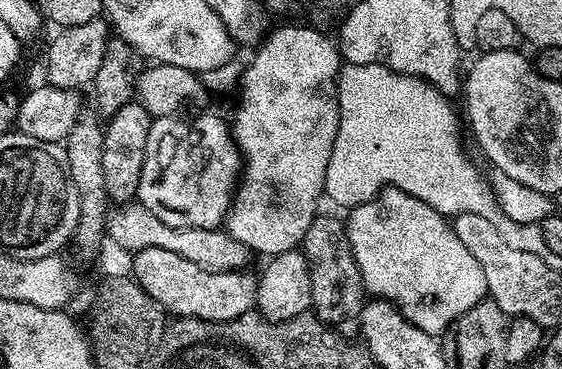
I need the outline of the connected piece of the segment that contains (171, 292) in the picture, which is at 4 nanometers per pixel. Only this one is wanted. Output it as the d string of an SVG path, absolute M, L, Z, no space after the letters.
M140 250L133 253L133 279L156 303L175 316L195 316L201 320L235 320L256 308L257 275L250 270L213 272L172 254L169 250Z

